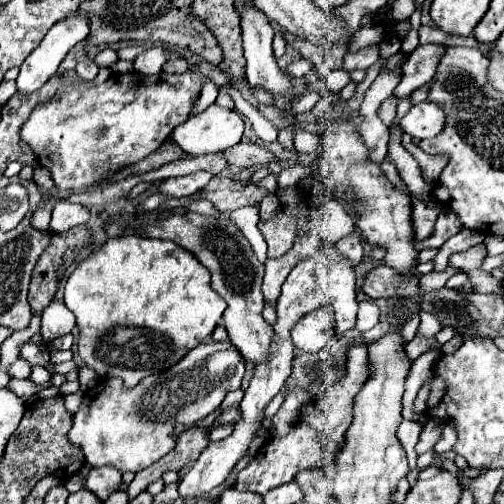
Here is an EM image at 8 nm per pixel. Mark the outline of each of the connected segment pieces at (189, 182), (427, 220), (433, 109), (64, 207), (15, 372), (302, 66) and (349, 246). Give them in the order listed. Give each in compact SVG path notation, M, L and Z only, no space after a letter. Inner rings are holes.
M195 172L195 174L189 174L189 176L163 180L159 184L159 194L167 196L167 198L181 198L181 196L195 194L195 192L199 192L207 186L211 176L213 174L209 174L209 172Z
M413 200L413 226L415 226L417 242L421 242L433 234L437 214L439 214L439 204Z
M421 102L401 118L399 128L411 138L423 140L423 138L437 136L443 130L443 122L445 122L445 114L443 110L439 110L439 106Z
M59 202L53 208L53 216L51 216L51 230L53 232L65 232L73 226L85 224L89 220L89 208L85 206L77 206L71 202Z
M17 358L17 362L15 362L15 364L11 364L9 374L11 374L13 378L29 380L29 376L31 376L31 366L27 366L27 362L21 362L21 358Z
M297 60L297 62L293 62L291 66L287 66L287 68L285 68L285 72L287 72L289 76L293 76L293 78L305 76L305 74L309 74L311 70L313 70L313 64L311 64L311 62L307 62L307 60Z
M359 234L345 236L343 240L339 240L335 244L335 248L337 248L337 254L345 256L351 262L353 268L359 266L359 262L363 260L363 242L361 242L361 236Z

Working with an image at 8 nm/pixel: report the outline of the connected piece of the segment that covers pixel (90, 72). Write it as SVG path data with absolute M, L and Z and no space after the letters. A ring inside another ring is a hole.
M85 60L85 62L79 62L79 64L77 64L77 72L79 72L79 76L81 76L83 80L93 80L99 70L97 70L97 66L95 66L91 60Z

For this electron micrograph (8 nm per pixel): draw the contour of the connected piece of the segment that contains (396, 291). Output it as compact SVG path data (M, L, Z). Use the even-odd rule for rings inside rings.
M381 264L365 276L363 292L369 298L391 298L391 296L411 298L419 292L419 278L409 278L409 280L395 278L395 270Z

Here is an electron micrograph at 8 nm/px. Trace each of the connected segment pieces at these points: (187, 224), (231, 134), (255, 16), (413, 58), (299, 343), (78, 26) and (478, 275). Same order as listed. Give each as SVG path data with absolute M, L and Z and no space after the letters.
M187 212L183 216L173 214L163 220L153 220L141 226L141 230L149 238L159 240L173 240L177 246L195 254L195 258L211 272L211 286L213 290L227 302L227 310L223 312L223 322L229 332L229 340L245 360L253 364L263 362L269 354L269 344L273 338L273 328L263 320L261 310L265 306L261 284L265 266L253 254L247 238L233 226L229 220L215 218L215 216L201 216L195 212Z
M211 104L205 112L197 114L197 116L189 116L189 120L179 124L171 134L171 138L191 156L223 152L223 150L239 144L241 136L243 136L243 120L241 120L241 116L235 110L227 110L227 108L221 108L217 104Z
M241 2L239 4L239 16L241 16L241 34L243 34L243 50L245 50L245 60L247 60L247 82L251 88L259 86L269 90L275 96L285 96L287 100L291 100L295 94L291 90L291 82L289 76L277 66L273 50L271 50L271 40L273 40L273 26L267 20L267 16L263 12L259 12L259 8L255 8L253 4Z
M427 44L427 46L417 46L407 62L403 64L403 80L399 82L399 86L395 88L395 98L407 98L411 96L413 90L421 88L423 84L431 82L435 76L435 66L439 64L439 58L443 54L447 46L435 46L435 44Z
M329 304L319 306L319 310L313 310L311 314L305 314L305 318L299 320L291 330L295 348L305 352L319 352L321 348L327 346L333 334L335 334L335 314Z
M81 12L75 18L69 18L69 22L55 24L43 38L41 46L35 48L21 64L17 76L17 90L21 94L31 94L39 90L39 86L43 86L57 72L67 52L85 40L87 34L89 34L87 18L83 18Z
M477 244L473 248L469 248L467 252L457 252L449 258L449 266L465 272L473 282L487 282L487 278L491 278L489 274L485 276L485 272L481 270L483 258L487 256L487 250L483 244Z

